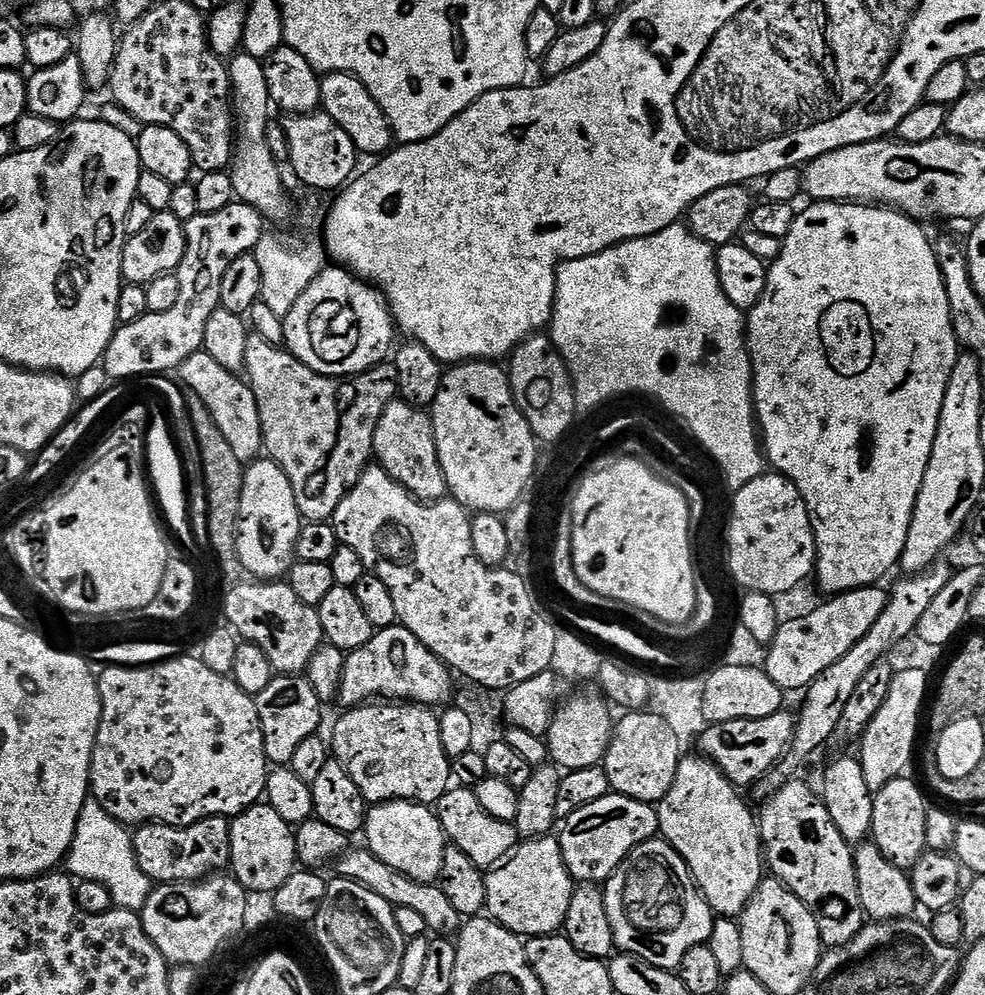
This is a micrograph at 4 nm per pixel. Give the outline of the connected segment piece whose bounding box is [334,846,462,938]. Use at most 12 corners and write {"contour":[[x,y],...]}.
{"contour":[[360,846],[335,861],[393,908],[414,910],[437,937],[455,937],[462,918],[439,883],[386,866]]}

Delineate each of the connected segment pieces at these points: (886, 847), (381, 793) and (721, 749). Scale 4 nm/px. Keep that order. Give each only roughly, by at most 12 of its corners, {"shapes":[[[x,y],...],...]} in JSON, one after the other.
{"shapes":[[[909,778],[875,793],[871,839],[910,870],[927,849],[930,809]],[[347,709],[331,755],[369,805],[435,804],[453,783],[440,717]],[[794,716],[708,724],[699,751],[731,784],[783,761]]]}

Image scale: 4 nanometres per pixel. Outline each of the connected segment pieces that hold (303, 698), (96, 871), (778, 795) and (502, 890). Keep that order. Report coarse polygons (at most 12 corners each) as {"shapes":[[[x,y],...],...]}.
{"shapes":[[[273,675],[254,699],[269,765],[291,765],[321,731],[303,675]],[[97,800],[78,814],[67,871],[139,913],[154,882],[133,833]],[[789,779],[758,812],[771,875],[828,948],[866,923],[854,848]],[[555,835],[485,875],[486,912],[521,938],[555,936],[574,881]]]}

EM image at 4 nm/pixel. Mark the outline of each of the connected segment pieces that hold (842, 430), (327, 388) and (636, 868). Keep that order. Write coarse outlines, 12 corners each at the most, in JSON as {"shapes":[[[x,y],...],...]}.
{"shapes":[[[807,205],[746,316],[824,594],[900,563],[962,345],[933,237]],[[252,334],[264,452],[331,521],[398,396],[385,362],[323,376]],[[638,845],[602,891],[617,949],[667,972],[714,923],[682,854]]]}

